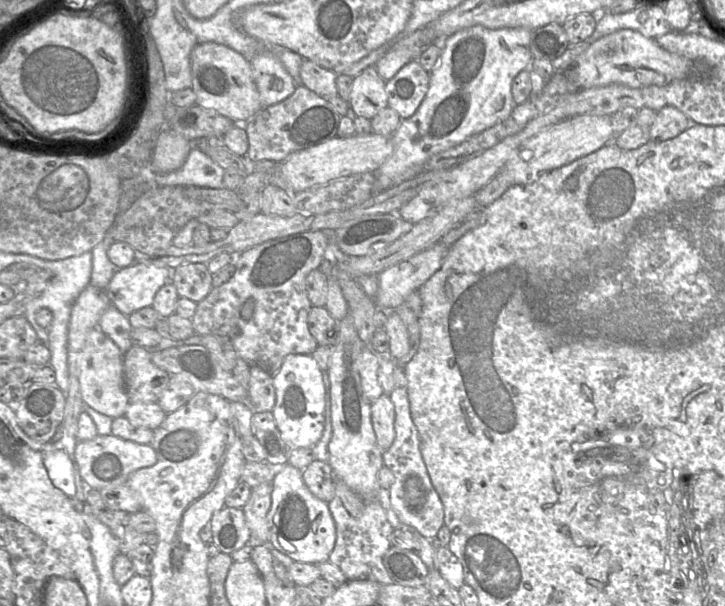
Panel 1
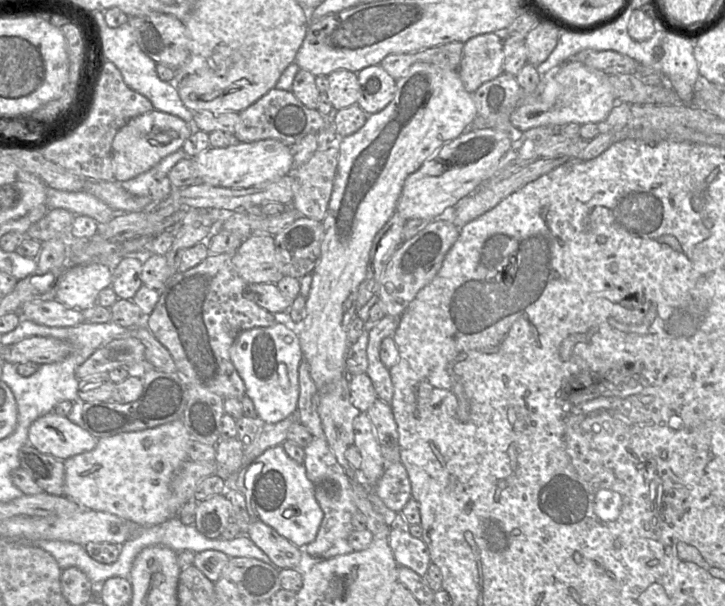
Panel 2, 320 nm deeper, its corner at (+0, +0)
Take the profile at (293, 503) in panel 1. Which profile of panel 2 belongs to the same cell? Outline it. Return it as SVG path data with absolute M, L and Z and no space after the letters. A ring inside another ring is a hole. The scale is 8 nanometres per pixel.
M282 445L268 448L243 465L227 483L244 495L253 518L269 525L289 542L304 548L315 540L323 520L323 511L314 496L314 486L305 467L290 458Z

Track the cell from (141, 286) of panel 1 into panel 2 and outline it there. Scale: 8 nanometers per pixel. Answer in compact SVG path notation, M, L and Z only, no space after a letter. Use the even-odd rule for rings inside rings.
M100 263L68 268L58 279L55 300L83 310L96 304L98 293L112 284L112 266Z

